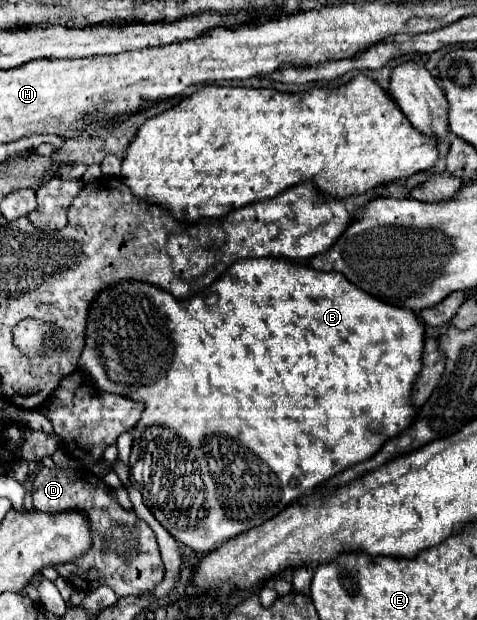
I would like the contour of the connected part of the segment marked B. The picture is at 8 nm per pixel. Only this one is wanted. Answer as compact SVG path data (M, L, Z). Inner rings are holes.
M269 256L263 260L239 260L239 264L231 264L219 280L183 300L141 280L125 280L117 286L103 288L89 306L85 348L79 358L79 368L95 382L99 390L121 394L145 404L141 420L131 430L131 482L143 494L145 506L177 542L195 552L207 554L213 548L219 548L225 540L271 520L291 502L305 496L307 490L325 484L343 468L369 460L389 438L403 432L415 416L409 396L421 370L421 354L423 324L411 310L395 308L373 298L347 282L339 272L319 272L307 264L275 260L275 256Z

